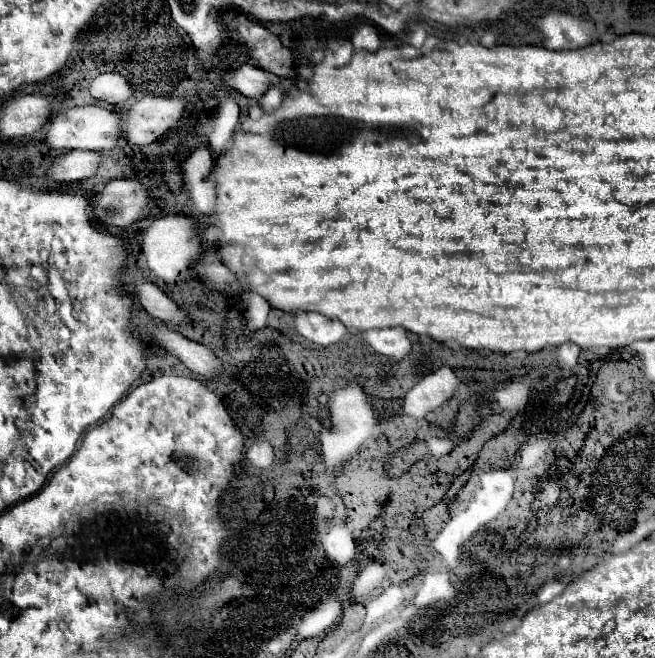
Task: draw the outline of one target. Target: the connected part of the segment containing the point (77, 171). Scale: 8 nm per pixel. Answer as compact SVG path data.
M74 149L58 159L54 159L48 177L56 181L82 181L92 177L102 163L102 155L96 151Z

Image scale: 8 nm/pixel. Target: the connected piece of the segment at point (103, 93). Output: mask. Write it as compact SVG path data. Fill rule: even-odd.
M104 73L92 81L90 95L98 101L118 105L118 103L124 103L132 95L132 89L120 73Z

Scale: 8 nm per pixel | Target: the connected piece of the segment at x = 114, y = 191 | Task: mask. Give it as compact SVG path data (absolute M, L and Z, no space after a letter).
M114 179L94 201L94 215L108 227L128 227L144 215L146 203L148 187L144 183L136 179Z

